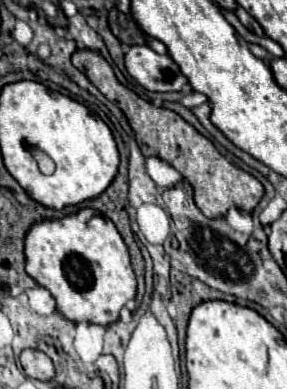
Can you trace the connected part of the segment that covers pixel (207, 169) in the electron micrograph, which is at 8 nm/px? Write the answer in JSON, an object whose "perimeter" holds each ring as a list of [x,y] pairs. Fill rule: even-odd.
{"perimeter":[[[77,49],[71,59],[73,59],[73,65],[79,71],[83,71],[89,77],[89,81],[95,83],[95,87],[127,115],[127,121],[131,129],[135,131],[135,139],[143,155],[159,155],[191,183],[195,205],[201,209],[205,217],[223,217],[229,207],[241,207],[251,213],[253,207],[261,201],[263,185],[251,173],[227,161],[207,137],[197,133],[175,111],[165,109],[165,107],[155,107],[149,101],[141,99],[131,89],[127,89],[125,85],[121,85],[113,73],[113,67],[103,59],[99,51],[93,51],[93,49],[79,51]]]}

